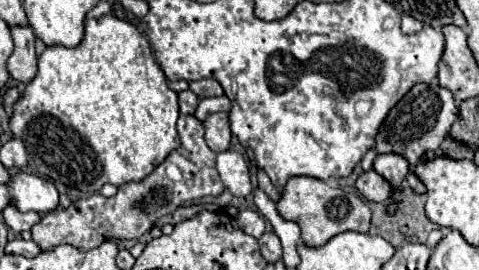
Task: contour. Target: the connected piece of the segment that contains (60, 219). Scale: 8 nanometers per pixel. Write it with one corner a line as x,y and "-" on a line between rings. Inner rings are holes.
182,114
178,118
178,134
180,134
180,148
172,150
165,159
150,176
146,176
142,182
126,182
118,188
118,194
112,198
104,198
102,194
92,194
88,198
76,200
72,202
68,208
58,208
52,210
48,214
42,216
42,220
38,224
32,226
32,240
42,248
48,250
52,246
60,246
60,244
72,244
80,250
90,250
100,246
100,242
104,240
122,240
122,238
140,238
142,234
150,232
152,224
164,216
174,212
178,206
182,206
184,202
202,198
202,196
220,196
224,192
224,184
218,176
216,170
216,154
208,148
206,140
204,140
204,124
194,116
194,114

